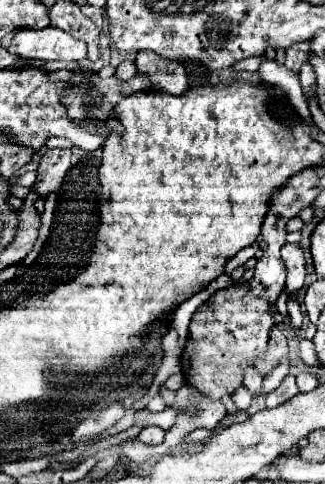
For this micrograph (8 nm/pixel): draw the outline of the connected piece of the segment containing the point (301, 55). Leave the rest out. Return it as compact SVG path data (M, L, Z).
M299 42L295 46L289 46L287 50L287 60L285 60L285 68L287 70L293 70L293 72L301 72L301 66L303 62L307 60L307 54L309 54L309 42Z

